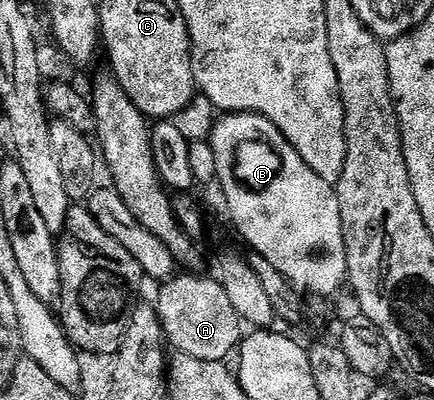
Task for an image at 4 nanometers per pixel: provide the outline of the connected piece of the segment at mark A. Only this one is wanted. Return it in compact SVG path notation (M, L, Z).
M173 275L171 280L165 280L159 285L160 293L154 299L154 307L160 317L161 330L164 333L164 339L169 345L171 343L176 347L175 351L181 356L198 358L206 362L227 361L228 355L237 351L238 345L242 339L242 321L240 315L234 310L226 290L212 279L211 275L204 276L180 276Z

